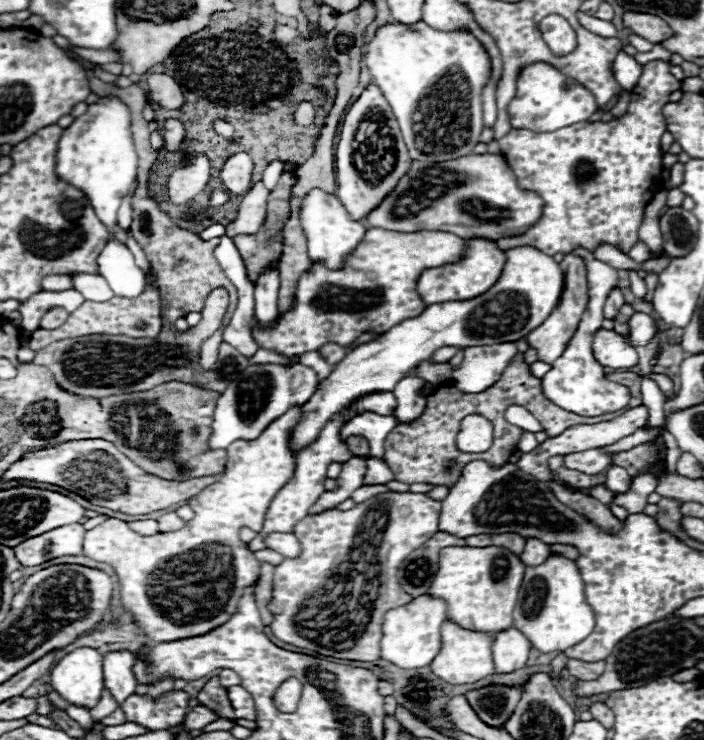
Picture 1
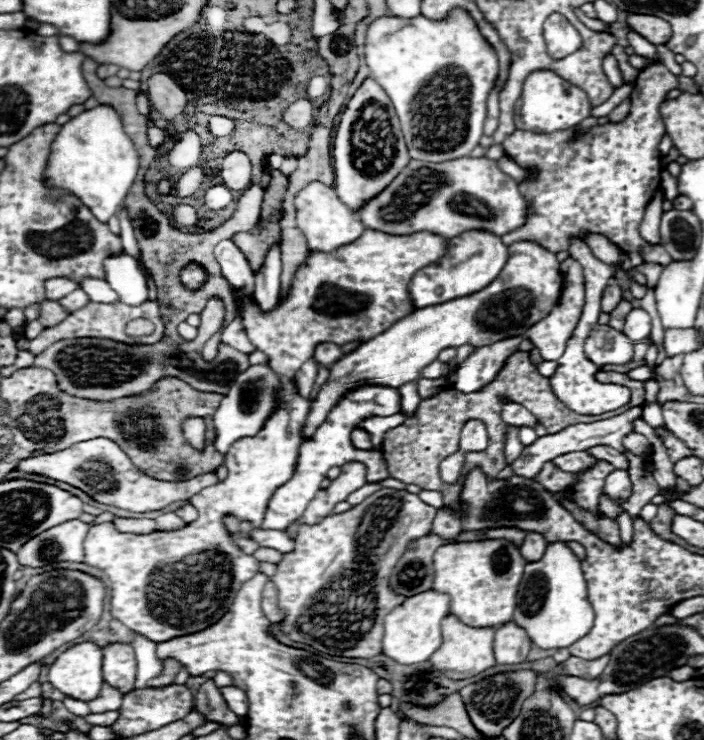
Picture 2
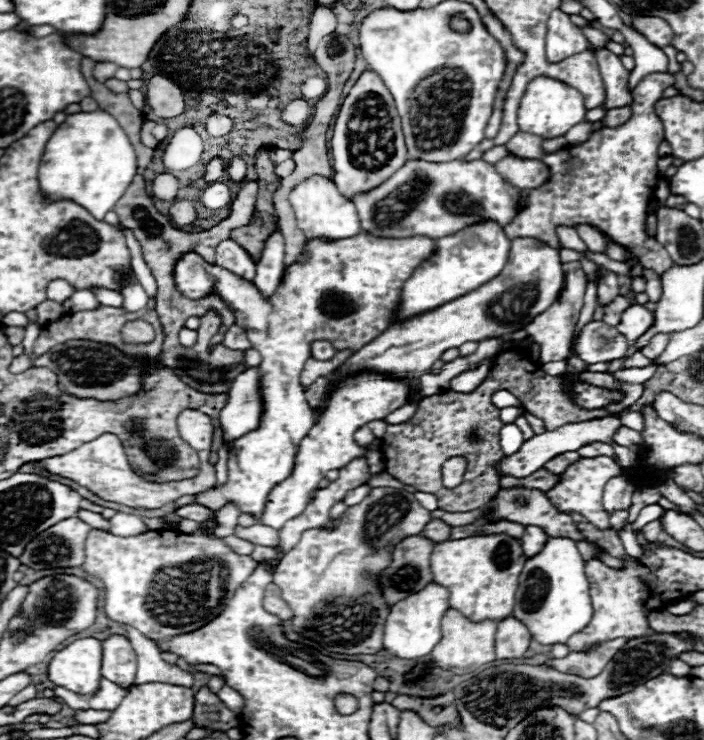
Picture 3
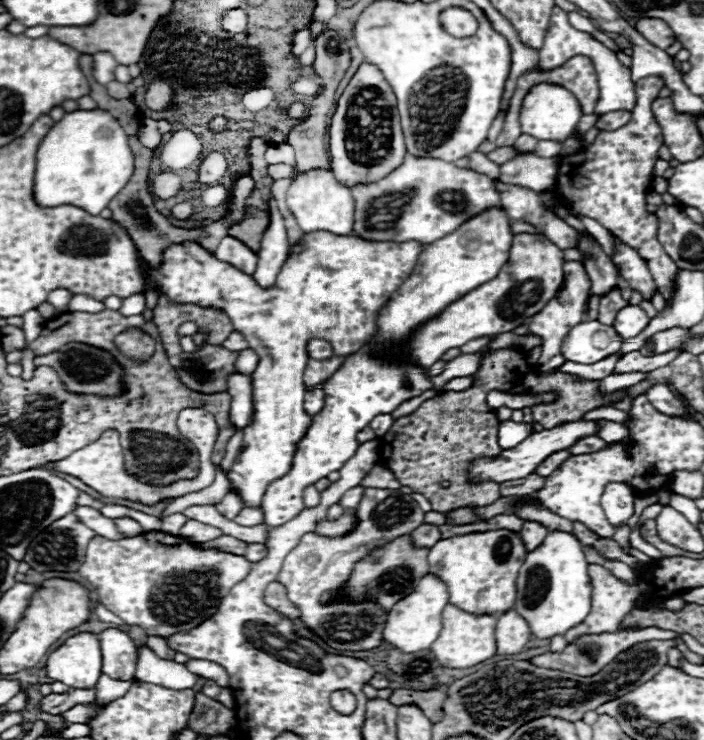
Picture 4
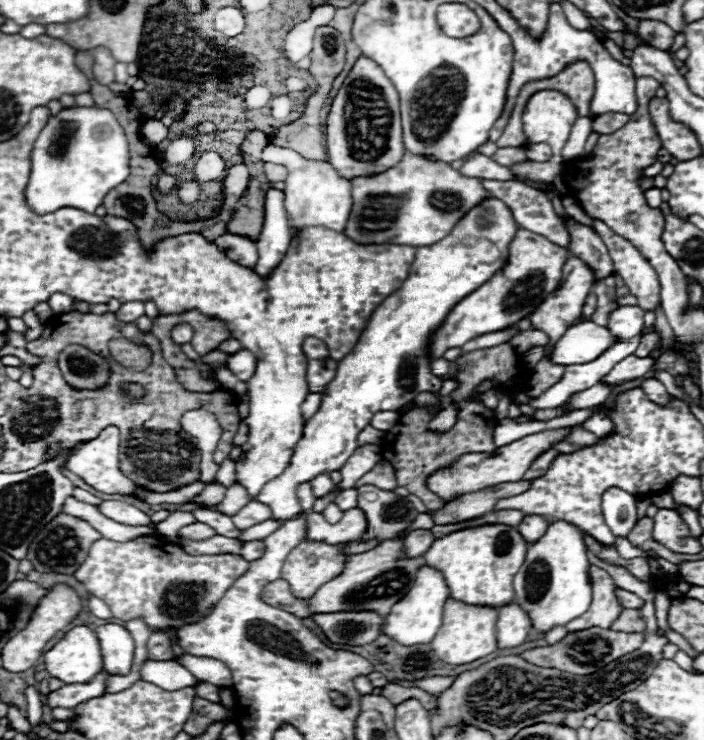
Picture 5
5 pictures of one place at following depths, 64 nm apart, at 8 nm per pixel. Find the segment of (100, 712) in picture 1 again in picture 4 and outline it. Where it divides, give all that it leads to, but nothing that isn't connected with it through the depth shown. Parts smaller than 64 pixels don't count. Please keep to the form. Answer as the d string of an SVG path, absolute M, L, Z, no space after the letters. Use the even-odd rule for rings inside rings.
M100 676L98 684L96 684L96 700L92 704L96 706L104 706L104 704L110 704L112 700L124 696L130 686L134 684L134 680L128 680L128 682L122 682L122 680L112 680L108 676Z

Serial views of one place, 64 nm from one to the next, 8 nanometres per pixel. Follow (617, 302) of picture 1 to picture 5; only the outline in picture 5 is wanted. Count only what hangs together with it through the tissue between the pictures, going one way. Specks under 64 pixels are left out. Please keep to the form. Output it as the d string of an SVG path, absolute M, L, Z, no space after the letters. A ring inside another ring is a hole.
M566 222L566 226L572 236L572 242L568 246L570 254L580 258L584 264L588 264L588 268L592 268L596 282L616 274L606 244L600 240L600 236L596 236L596 232L592 232L588 226L582 226L578 222Z

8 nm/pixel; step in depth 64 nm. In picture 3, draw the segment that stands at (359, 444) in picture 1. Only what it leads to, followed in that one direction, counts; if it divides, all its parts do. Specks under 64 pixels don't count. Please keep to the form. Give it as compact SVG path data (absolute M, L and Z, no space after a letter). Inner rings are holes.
M362 426L362 428L358 428L356 432L354 432L354 440L356 440L356 444L358 446L368 446L368 444L372 444L374 442L374 434L372 434L372 430L368 428L368 426Z

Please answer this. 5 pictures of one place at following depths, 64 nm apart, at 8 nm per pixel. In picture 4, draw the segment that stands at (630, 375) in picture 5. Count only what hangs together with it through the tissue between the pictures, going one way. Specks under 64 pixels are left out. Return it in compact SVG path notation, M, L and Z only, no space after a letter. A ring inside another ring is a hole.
M674 348L674 350L668 350L658 356L642 356L640 352L628 352L616 362L614 372L650 372L650 370L668 366L680 352L684 352L684 350Z

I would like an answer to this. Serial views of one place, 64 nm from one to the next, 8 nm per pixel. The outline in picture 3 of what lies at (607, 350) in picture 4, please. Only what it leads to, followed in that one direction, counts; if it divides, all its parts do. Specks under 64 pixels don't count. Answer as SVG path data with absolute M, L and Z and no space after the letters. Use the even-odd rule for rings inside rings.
M590 322L576 342L578 356L588 364L624 360L628 356L628 350L630 342L620 336L614 326L608 326L604 322Z

